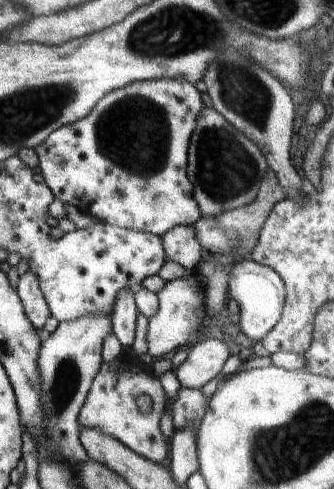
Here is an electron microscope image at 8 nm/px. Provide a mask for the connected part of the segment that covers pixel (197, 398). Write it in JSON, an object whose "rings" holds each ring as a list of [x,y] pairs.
{"rings":[[[180,387],[177,398],[170,400],[171,414],[173,414],[173,426],[175,429],[189,427],[193,424],[199,428],[201,419],[208,411],[211,403],[210,397],[205,396],[201,389],[188,389]]]}

